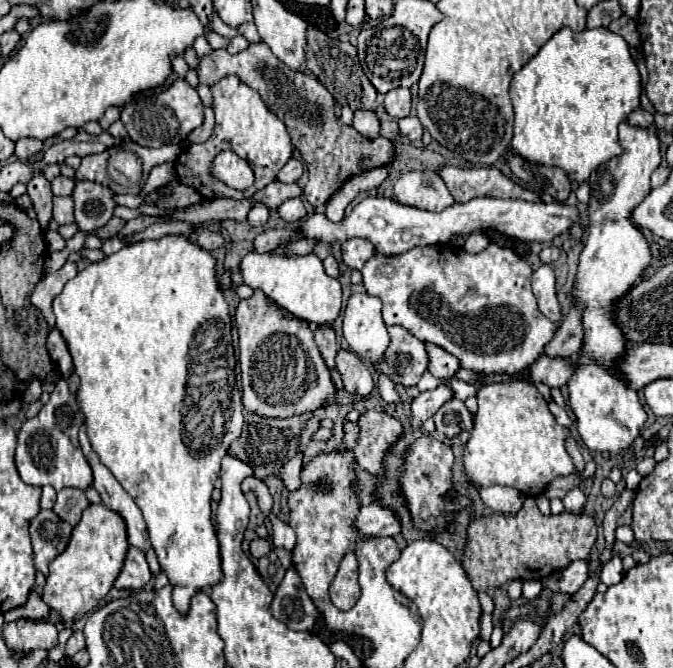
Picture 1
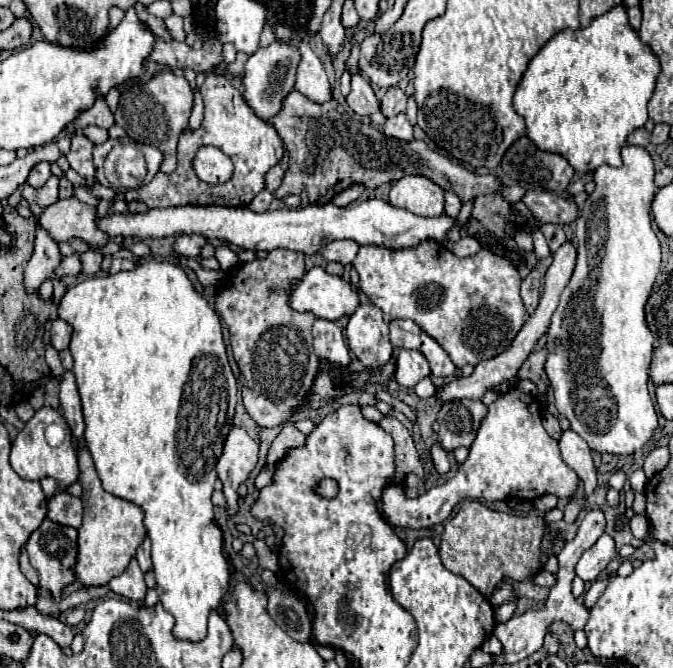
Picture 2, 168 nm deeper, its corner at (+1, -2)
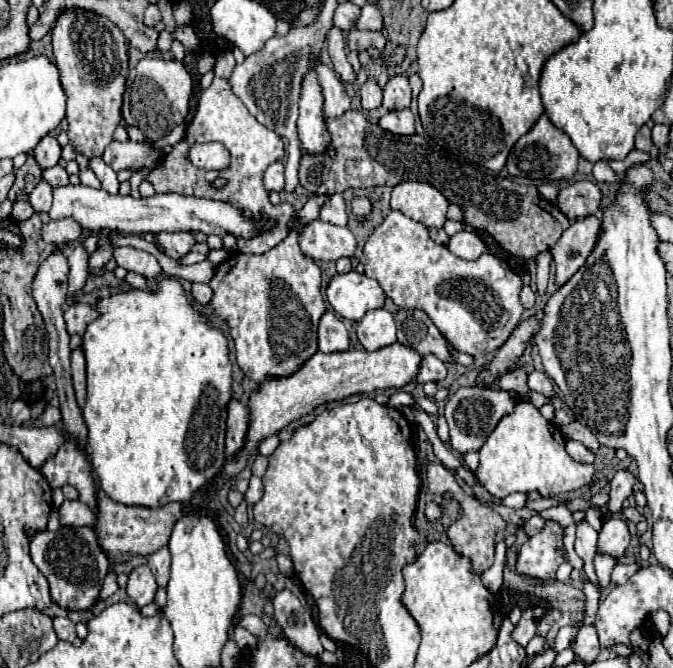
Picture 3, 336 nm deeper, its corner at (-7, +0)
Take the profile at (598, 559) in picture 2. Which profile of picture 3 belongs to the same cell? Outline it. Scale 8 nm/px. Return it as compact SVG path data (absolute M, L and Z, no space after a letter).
M610 517L608 521L604 521L604 527L598 537L600 551L612 557L622 557L628 543L630 543L630 531L628 531L628 523L622 517Z

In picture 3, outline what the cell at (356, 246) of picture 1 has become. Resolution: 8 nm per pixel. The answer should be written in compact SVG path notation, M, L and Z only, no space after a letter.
M320 219L310 221L298 235L300 249L314 261L336 261L340 259L340 273L348 273L352 263L348 257L354 255L356 239L348 227L324 223Z

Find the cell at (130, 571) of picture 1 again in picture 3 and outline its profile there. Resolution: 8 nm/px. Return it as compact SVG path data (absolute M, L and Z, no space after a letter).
M140 565L130 573L126 593L132 599L132 603L136 603L138 607L144 607L144 605L152 603L154 595L156 595L156 589L158 589L158 585L156 585L154 575L152 575L148 565Z

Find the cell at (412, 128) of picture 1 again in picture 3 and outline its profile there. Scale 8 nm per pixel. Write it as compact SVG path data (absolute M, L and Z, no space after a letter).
M402 109L402 111L388 111L378 125L394 135L414 135L414 117L410 109Z

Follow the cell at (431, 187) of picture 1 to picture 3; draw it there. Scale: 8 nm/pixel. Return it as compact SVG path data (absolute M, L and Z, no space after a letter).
M404 181L394 187L390 207L426 227L442 227L446 221L448 201L428 183Z

